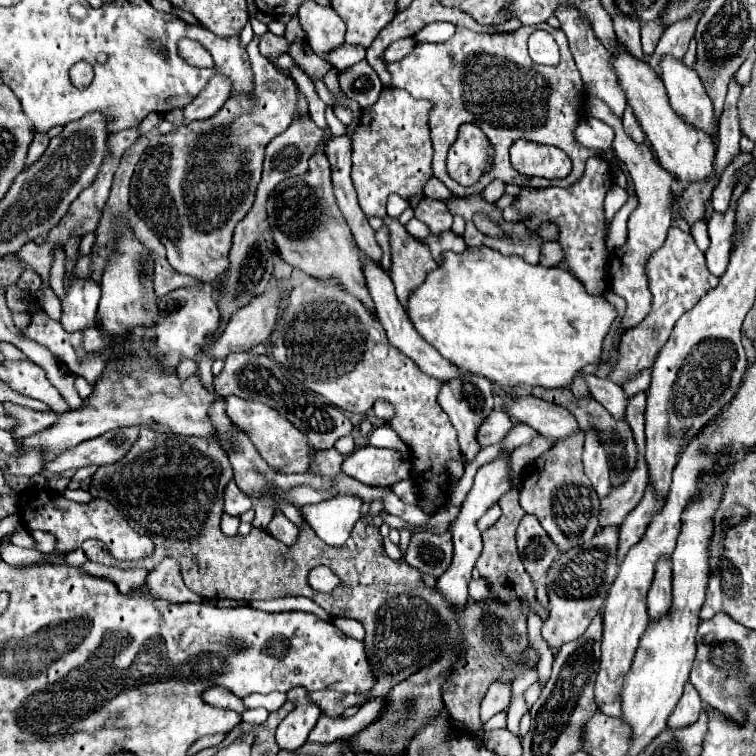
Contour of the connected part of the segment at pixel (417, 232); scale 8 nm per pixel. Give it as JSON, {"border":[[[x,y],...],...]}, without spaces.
{"border":[[[412,218],[406,226],[408,226],[408,230],[410,230],[410,234],[412,234],[414,238],[426,238],[428,234],[432,234],[430,228],[428,228],[424,222],[420,222],[418,218]]]}

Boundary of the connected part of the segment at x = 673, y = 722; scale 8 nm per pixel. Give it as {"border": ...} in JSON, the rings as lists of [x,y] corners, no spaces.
{"border":[[[688,682],[684,686],[684,694],[682,694],[680,702],[676,704],[674,712],[668,718],[668,726],[682,728],[684,724],[692,724],[698,718],[700,710],[702,710],[702,698],[700,698],[698,690]]]}

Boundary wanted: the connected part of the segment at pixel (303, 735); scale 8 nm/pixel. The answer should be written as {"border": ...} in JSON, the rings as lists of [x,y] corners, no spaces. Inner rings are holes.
{"border":[[[296,686],[288,692],[288,700],[296,704],[296,708],[280,722],[276,730],[276,742],[282,750],[296,750],[306,742],[310,730],[320,718],[322,710],[318,704],[308,700],[308,690]]]}

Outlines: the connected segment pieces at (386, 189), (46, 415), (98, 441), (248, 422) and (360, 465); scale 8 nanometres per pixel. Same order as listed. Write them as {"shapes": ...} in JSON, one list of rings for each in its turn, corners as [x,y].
{"shapes":[[[[384,88],[374,106],[362,110],[358,130],[352,140],[352,182],[358,194],[360,208],[366,216],[386,216],[386,198],[396,192],[402,198],[410,200],[418,194],[424,194],[426,182],[432,178],[432,140],[428,128],[430,102],[416,100],[400,88]]],[[[2,402],[2,406],[4,406],[6,414],[16,420],[16,426],[12,428],[14,438],[24,438],[34,432],[40,432],[40,430],[48,428],[50,424],[54,424],[54,420],[56,420],[54,412],[36,412],[36,410],[30,410],[30,408],[12,404],[12,402]]],[[[128,426],[128,428],[116,428],[110,430],[98,438],[86,440],[78,444],[76,448],[70,448],[62,452],[56,460],[46,464],[46,470],[50,472],[64,472],[70,468],[84,468],[84,466],[106,466],[116,464],[122,460],[132,444],[140,436],[140,426]]],[[[228,396],[226,398],[226,414],[238,428],[242,428],[242,432],[248,434],[248,438],[258,448],[264,462],[268,466],[272,466],[278,474],[294,474],[294,472],[306,472],[308,470],[308,454],[312,448],[306,444],[304,434],[298,428],[294,428],[276,410],[272,410],[266,404],[256,402],[256,400],[244,400],[238,396]]],[[[364,446],[344,458],[342,472],[368,486],[386,486],[408,478],[408,466],[396,450]]]]}

